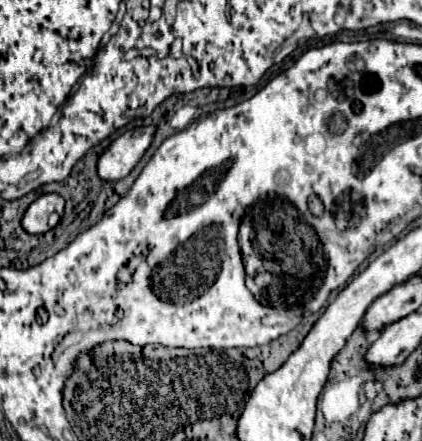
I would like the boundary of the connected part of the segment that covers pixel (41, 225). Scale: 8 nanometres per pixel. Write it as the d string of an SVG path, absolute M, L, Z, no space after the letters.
M43 194L39 196L25 212L23 216L23 228L29 234L45 234L49 230L47 218L51 212L63 214L65 200L59 194Z

